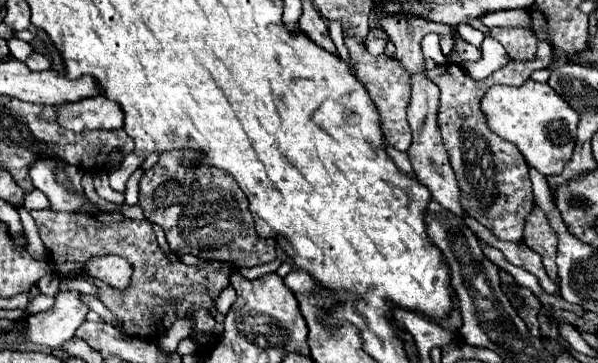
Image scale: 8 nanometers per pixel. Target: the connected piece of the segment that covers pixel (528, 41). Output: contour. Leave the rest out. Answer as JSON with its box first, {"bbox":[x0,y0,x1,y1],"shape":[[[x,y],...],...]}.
{"bbox":[492,27,536,59],"shape":[[[492,27],[492,37],[498,39],[506,53],[516,59],[516,53],[522,53],[518,59],[532,59],[534,51],[536,51],[536,35],[532,29],[524,29],[524,27],[516,27],[516,29],[496,29]]]}

